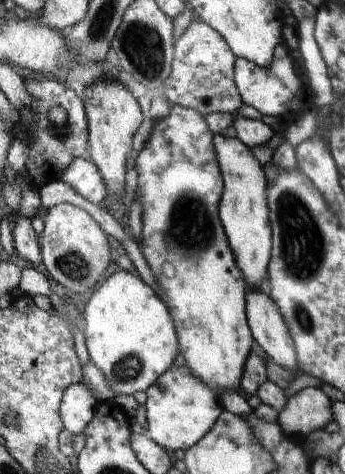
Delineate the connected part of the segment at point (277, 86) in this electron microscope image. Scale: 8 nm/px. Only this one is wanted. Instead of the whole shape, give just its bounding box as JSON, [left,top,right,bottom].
[234,42,315,123]

